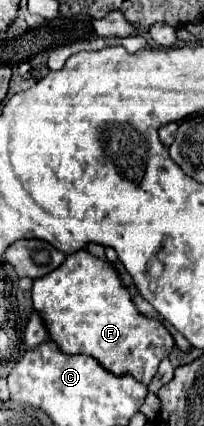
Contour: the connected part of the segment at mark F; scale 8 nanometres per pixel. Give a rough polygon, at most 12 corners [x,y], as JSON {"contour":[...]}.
{"contour":[[87,250],[33,280],[61,352],[145,386],[175,346]]}

